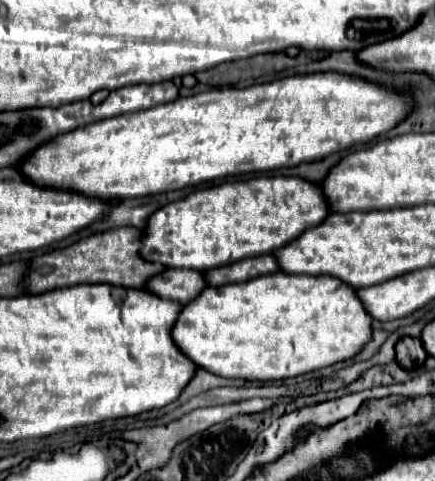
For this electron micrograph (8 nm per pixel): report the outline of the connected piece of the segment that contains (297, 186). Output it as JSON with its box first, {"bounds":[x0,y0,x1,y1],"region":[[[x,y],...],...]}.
{"bounds":[140,176,330,272],"region":[[[262,176],[226,182],[166,204],[152,214],[140,252],[150,262],[204,272],[256,254],[274,254],[304,230],[324,222],[328,214],[330,206],[322,186],[298,176]]]}

